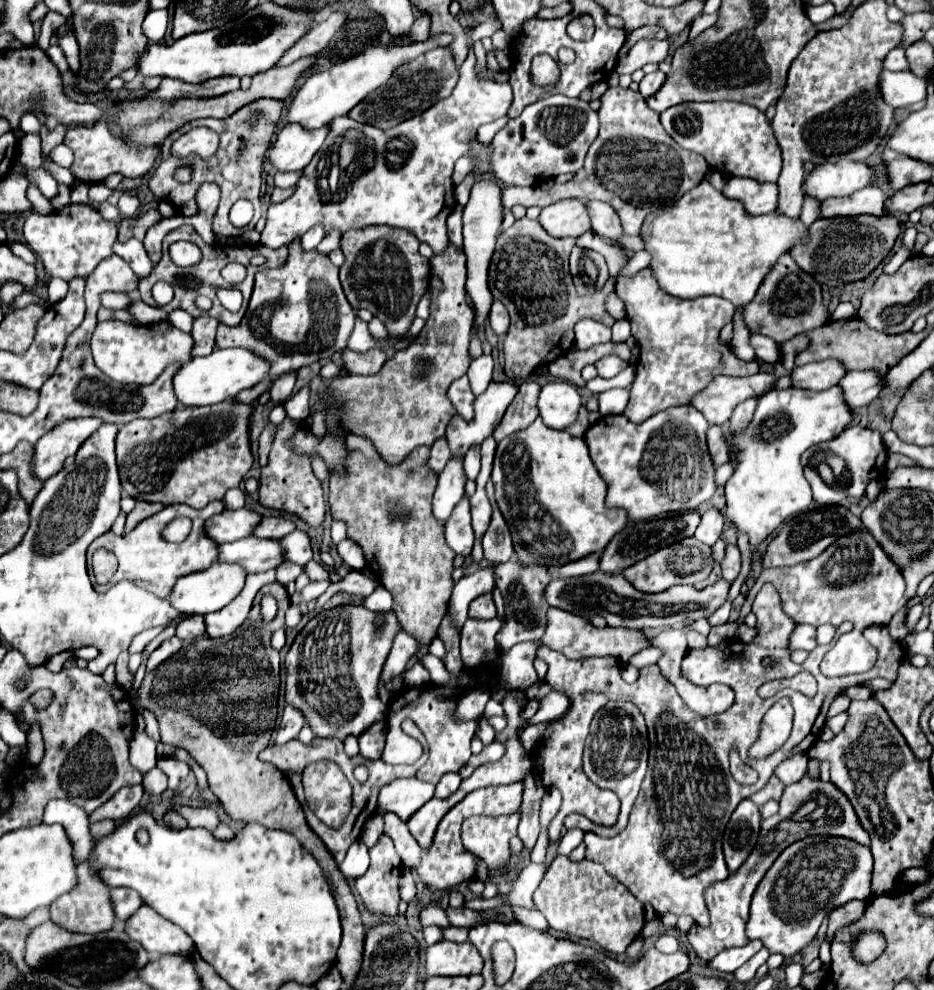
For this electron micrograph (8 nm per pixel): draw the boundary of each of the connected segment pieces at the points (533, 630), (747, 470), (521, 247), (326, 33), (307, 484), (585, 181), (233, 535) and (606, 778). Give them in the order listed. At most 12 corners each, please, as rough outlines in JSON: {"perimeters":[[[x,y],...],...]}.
{"perimeters":[[[541,564],[495,566],[507,624],[503,652],[539,640],[547,626],[543,590],[553,576]],[[841,388],[773,390],[725,440],[751,546],[813,503],[801,454],[853,420]],[[523,218],[501,232],[489,290],[513,312],[507,378],[525,380],[573,346],[607,288],[579,296],[573,238]],[[331,12],[275,66],[289,66],[303,56],[319,54],[343,24],[345,14]],[[285,418],[261,468],[259,502],[319,528],[323,488],[309,456],[285,440],[301,424]],[[607,88],[585,166],[501,204],[605,200],[639,236],[705,178],[639,92]],[[225,510],[205,522],[217,544],[253,534],[261,516]],[[631,702],[597,710],[583,770],[621,798],[619,822],[572,813],[567,830],[617,836],[647,768],[647,728]]]}

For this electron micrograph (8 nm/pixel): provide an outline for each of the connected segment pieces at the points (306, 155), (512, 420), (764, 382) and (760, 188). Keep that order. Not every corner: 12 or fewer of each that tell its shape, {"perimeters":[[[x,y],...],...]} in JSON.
{"perimeters":[[[289,124],[267,158],[279,172],[303,170],[321,148],[329,126]],[[537,382],[519,386],[501,424],[497,442],[527,428],[539,416]],[[715,376],[689,406],[723,426],[735,406],[777,378]],[[729,178],[725,198],[741,200],[751,216],[777,208],[777,184]]]}

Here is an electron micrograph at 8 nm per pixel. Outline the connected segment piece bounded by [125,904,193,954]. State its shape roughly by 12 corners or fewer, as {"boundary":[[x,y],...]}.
{"boundary":[[145,904],[125,932],[147,952],[183,954],[193,940]]}

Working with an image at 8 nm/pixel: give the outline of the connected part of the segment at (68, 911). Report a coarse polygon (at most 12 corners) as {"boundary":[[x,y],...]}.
{"boundary":[[85,864],[77,884],[51,906],[67,932],[113,926],[109,888]]}

